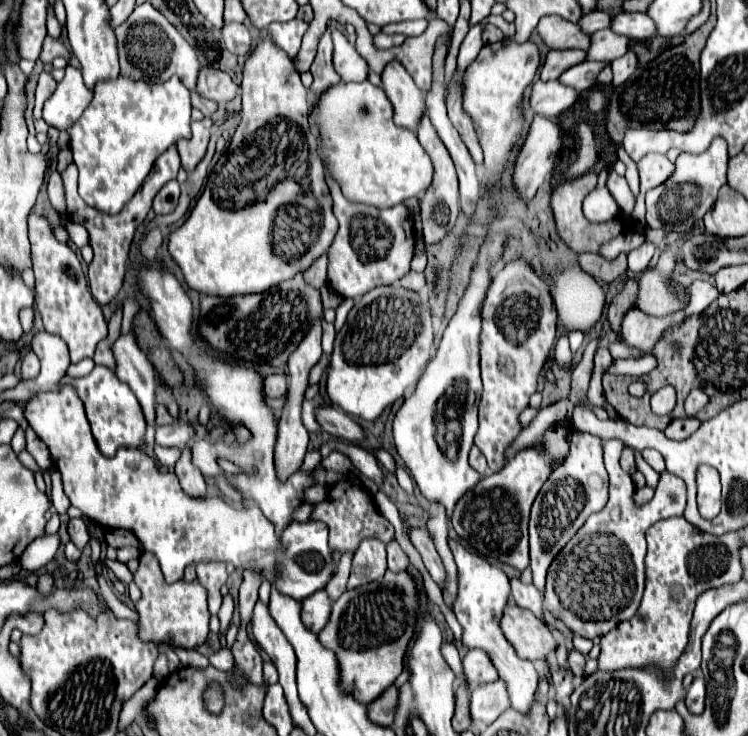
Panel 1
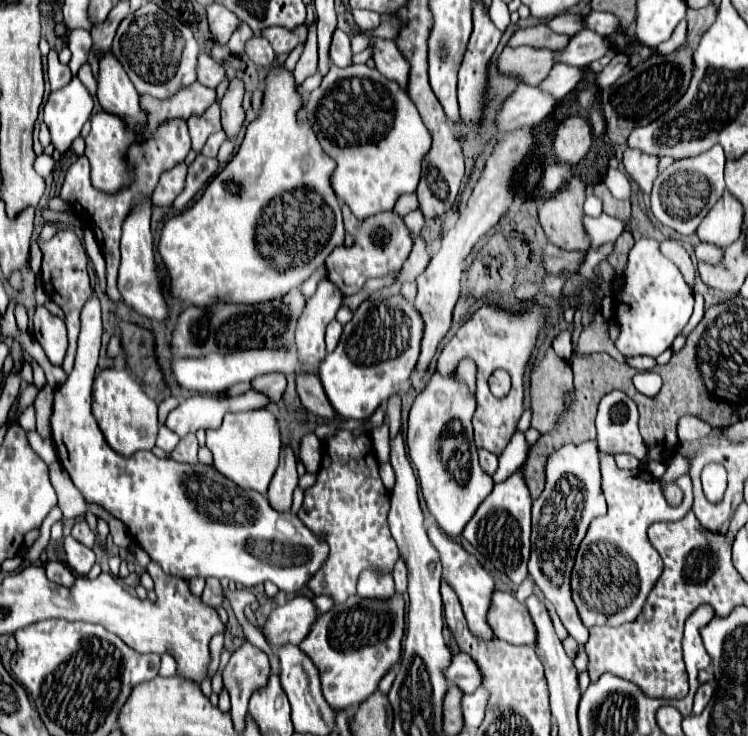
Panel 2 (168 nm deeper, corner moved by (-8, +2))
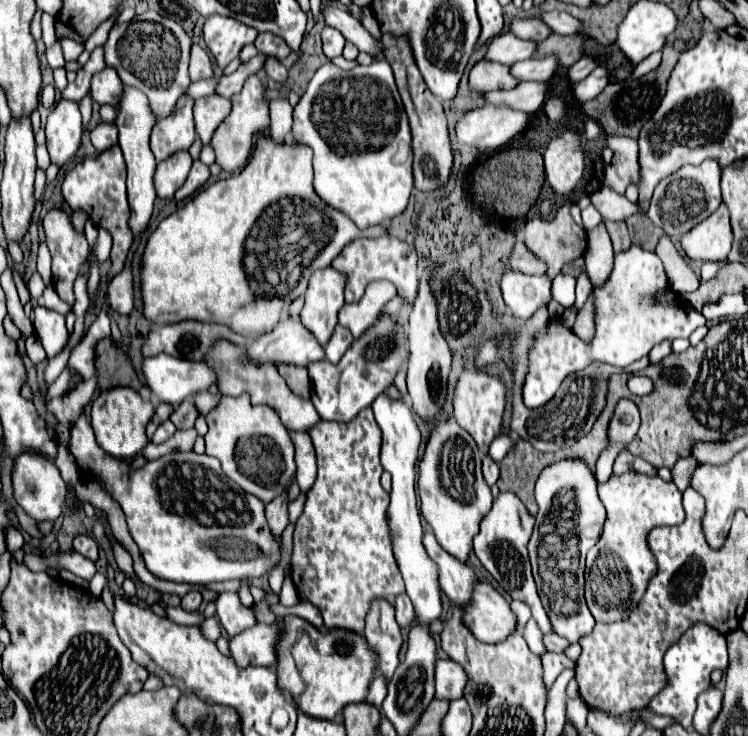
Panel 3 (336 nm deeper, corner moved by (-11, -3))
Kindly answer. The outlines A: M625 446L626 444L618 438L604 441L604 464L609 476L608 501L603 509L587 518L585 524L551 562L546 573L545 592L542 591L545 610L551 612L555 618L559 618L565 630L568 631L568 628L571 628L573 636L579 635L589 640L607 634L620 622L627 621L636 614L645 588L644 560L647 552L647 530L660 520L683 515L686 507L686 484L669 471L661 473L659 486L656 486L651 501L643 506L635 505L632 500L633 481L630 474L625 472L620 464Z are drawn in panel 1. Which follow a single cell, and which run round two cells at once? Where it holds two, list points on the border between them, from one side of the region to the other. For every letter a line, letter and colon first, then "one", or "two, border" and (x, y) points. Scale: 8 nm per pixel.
A: one

